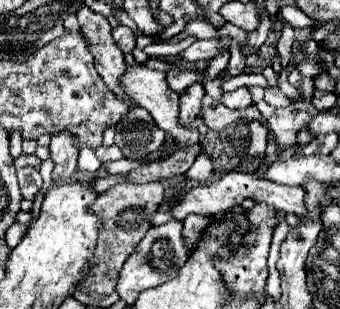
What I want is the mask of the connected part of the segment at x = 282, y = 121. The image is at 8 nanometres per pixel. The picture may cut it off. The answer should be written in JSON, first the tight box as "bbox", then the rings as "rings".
{"bbox":[256,95,316,149],"rings":[[[302,95],[296,103],[292,103],[288,107],[282,107],[282,109],[276,109],[276,107],[268,105],[266,101],[258,101],[256,107],[262,113],[262,117],[270,123],[280,149],[286,149],[286,147],[294,145],[296,143],[296,133],[302,127],[308,127],[312,115],[316,113],[316,109],[312,105],[302,101]]]}

